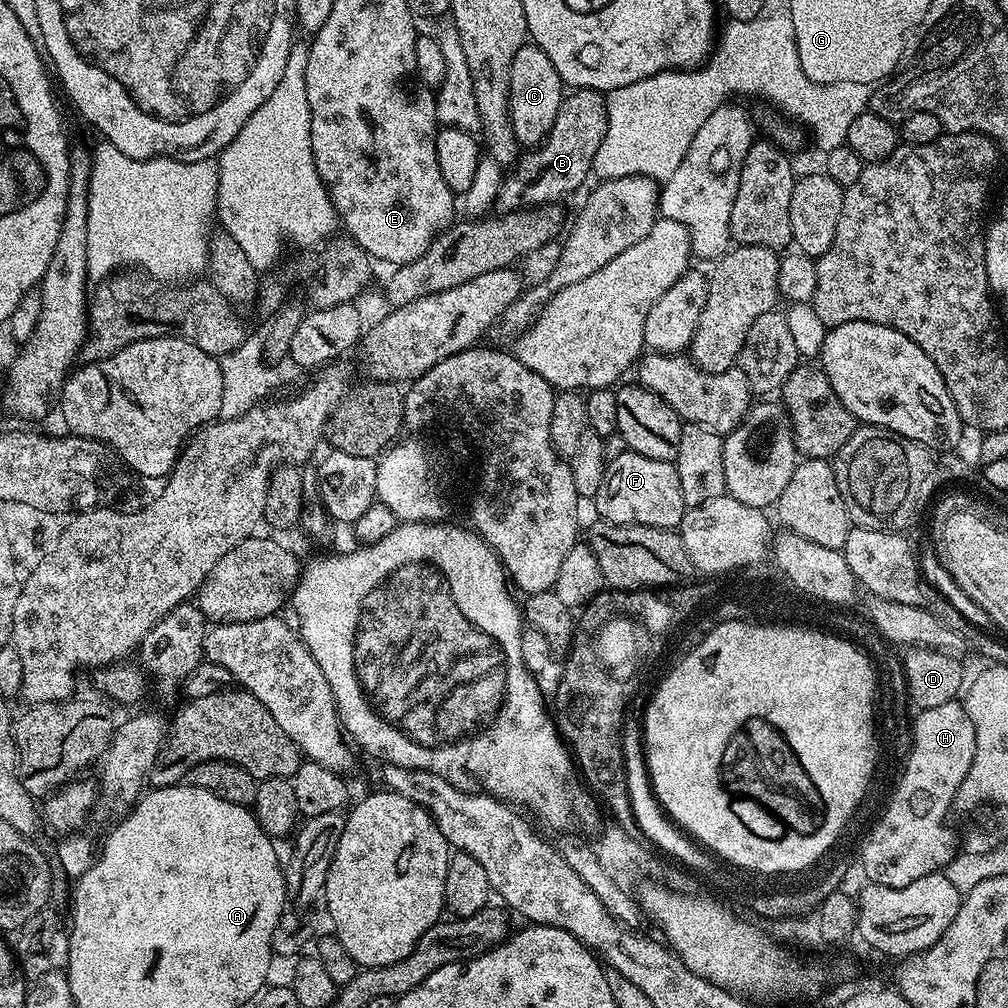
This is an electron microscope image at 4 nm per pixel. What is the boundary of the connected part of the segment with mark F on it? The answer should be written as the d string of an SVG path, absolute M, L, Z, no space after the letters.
M631 450L604 465L602 486L594 498L601 521L609 524L641 524L651 528L679 529L686 511L678 470L670 460L655 460Z

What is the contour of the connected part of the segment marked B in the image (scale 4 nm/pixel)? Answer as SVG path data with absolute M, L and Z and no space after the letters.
M577 88L569 91L565 95L564 101L560 104L558 118L554 118L554 126L544 143L525 151L514 165L514 170L512 171L516 172L509 171L505 175L504 184L500 188L499 211L501 213L515 212L523 209L525 205L539 206L563 201L563 196L570 195L587 176L589 178L590 173L593 171L592 163L595 162L595 155L607 133L608 101L605 93L595 92L592 88Z

